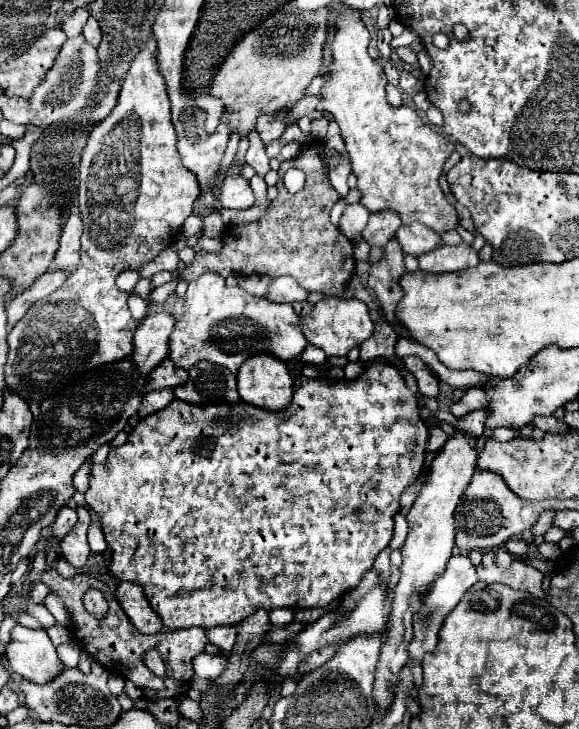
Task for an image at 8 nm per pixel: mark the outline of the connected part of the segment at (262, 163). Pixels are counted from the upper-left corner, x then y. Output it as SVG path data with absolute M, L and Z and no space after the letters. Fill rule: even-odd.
M257 132L249 134L249 142L251 142L251 146L249 146L247 154L245 154L245 162L255 170L257 176L265 178L265 174L271 170L269 168L269 158L265 154L265 144L261 142L261 138L259 138Z

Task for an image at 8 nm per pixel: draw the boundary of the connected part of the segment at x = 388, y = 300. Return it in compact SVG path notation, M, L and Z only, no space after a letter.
M393 238L383 248L383 258L377 264L371 264L371 272L367 276L367 284L375 292L381 310L385 314L385 320L393 326L399 326L399 320L395 318L395 310L397 310L397 300L403 296L403 290L399 286L399 278L403 274L407 274L403 262L403 250L399 242Z

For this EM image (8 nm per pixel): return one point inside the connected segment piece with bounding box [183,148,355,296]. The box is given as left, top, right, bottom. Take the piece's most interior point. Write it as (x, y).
(294, 238)

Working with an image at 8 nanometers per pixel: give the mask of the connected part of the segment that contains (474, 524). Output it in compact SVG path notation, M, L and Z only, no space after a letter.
M475 472L471 484L463 492L463 498L455 512L457 536L455 542L461 550L493 550L495 546L507 542L513 536L521 536L537 522L537 514L547 510L547 502L529 502L515 496L501 476L493 472Z

